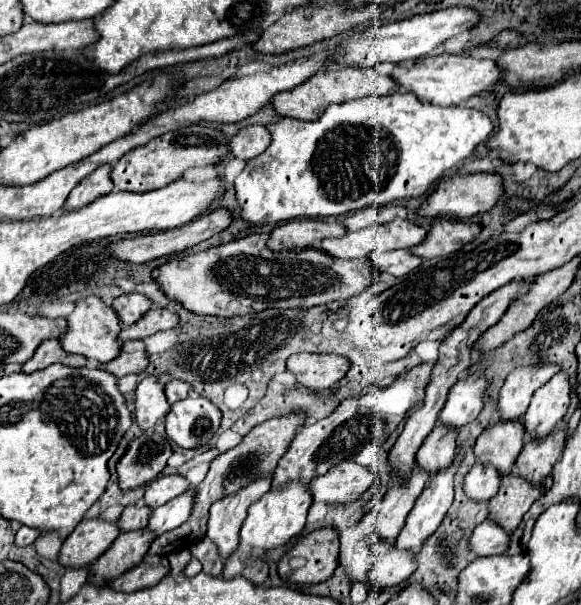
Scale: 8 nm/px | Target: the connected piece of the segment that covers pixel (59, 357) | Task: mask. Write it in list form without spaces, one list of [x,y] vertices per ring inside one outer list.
[[[44,340],[38,348],[36,348],[36,354],[22,364],[22,372],[26,374],[32,374],[34,370],[42,370],[50,364],[64,364],[64,366],[70,366],[70,368],[82,368],[86,366],[86,358],[84,356],[74,356],[74,354],[66,354],[60,346],[58,340]]]

